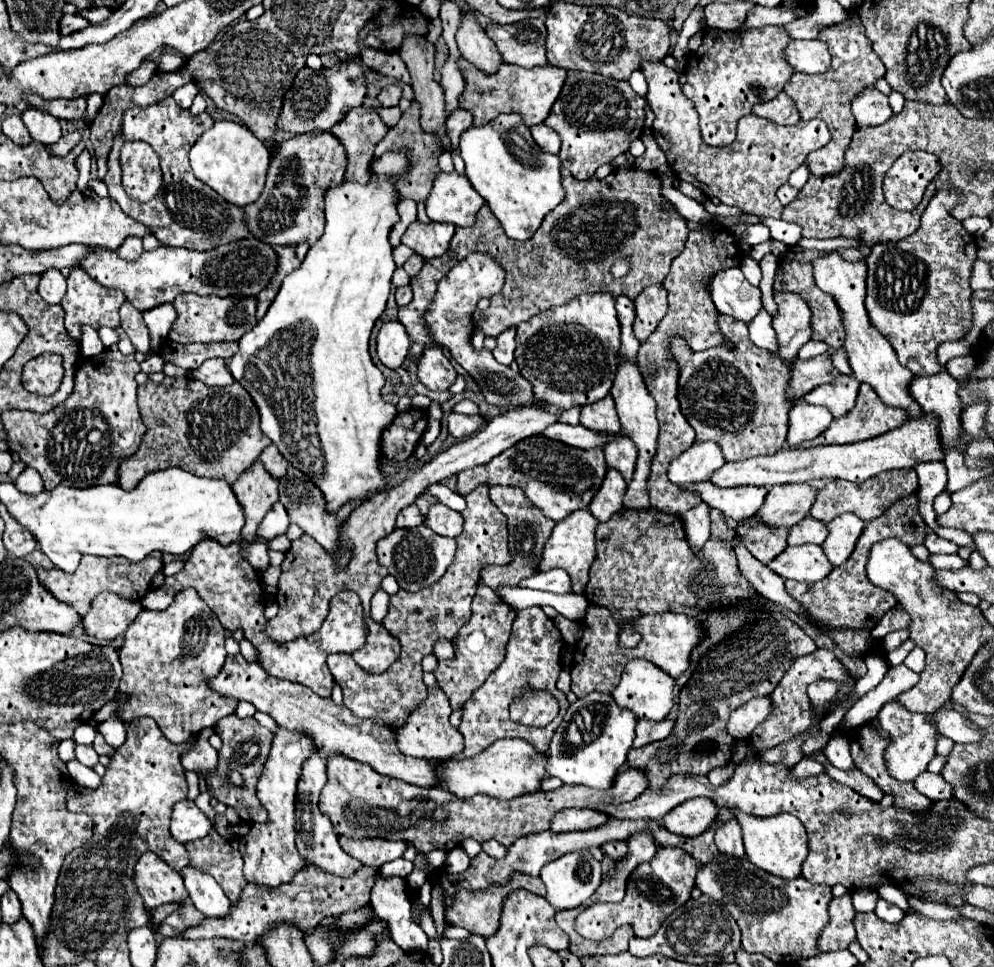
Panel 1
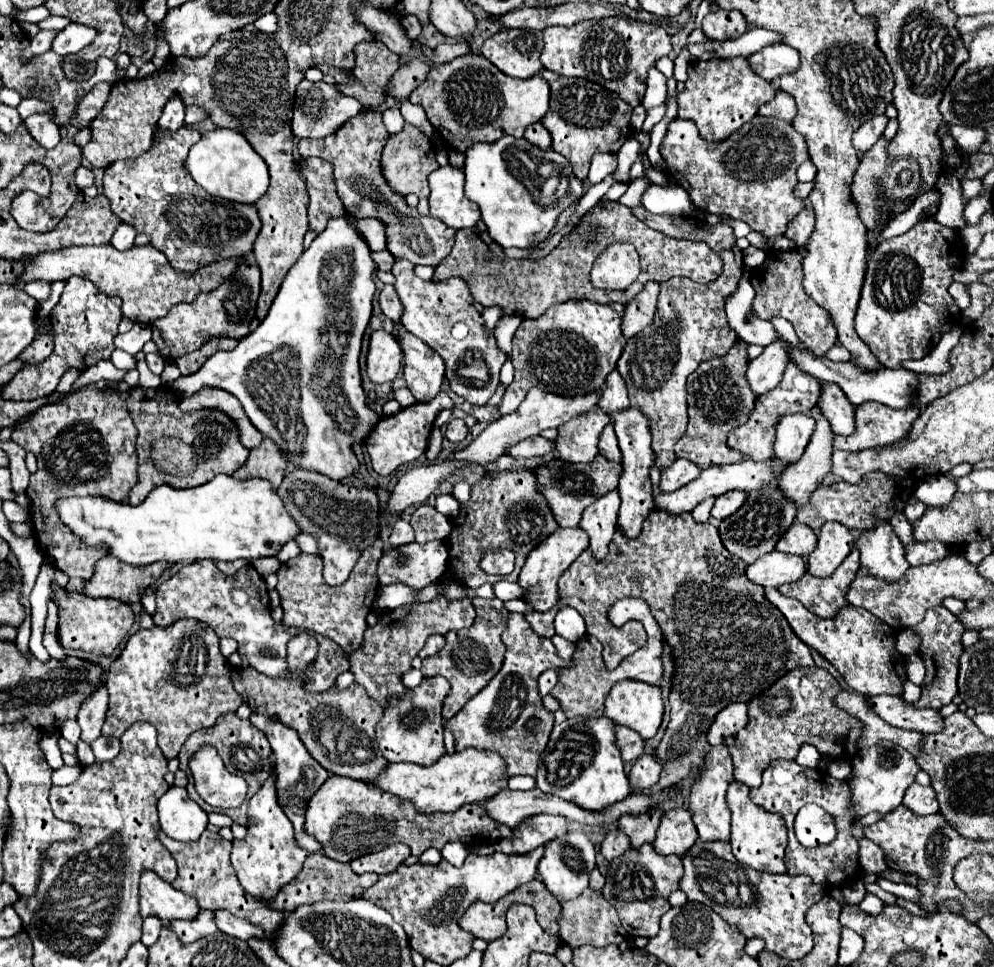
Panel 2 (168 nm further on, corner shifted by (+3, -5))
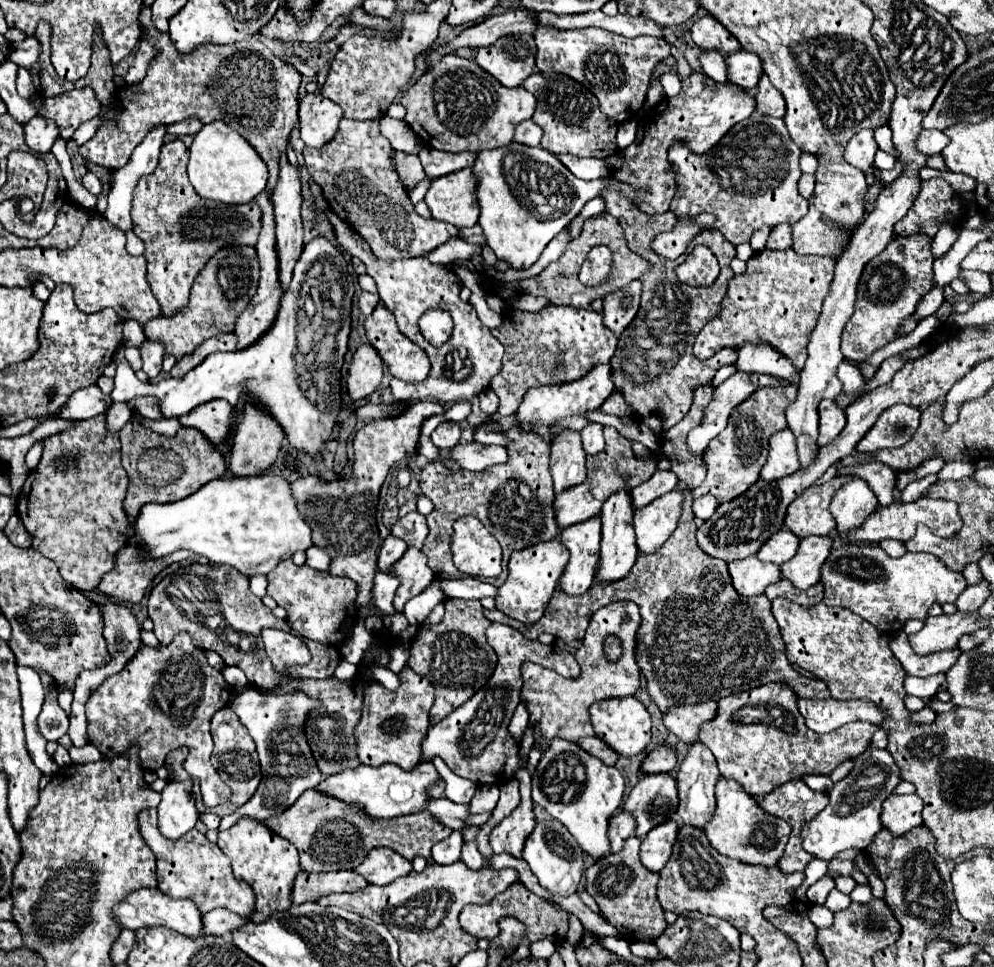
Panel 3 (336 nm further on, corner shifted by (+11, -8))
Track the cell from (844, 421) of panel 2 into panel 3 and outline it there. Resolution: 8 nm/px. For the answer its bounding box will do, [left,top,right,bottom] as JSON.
[817,399,845,445]

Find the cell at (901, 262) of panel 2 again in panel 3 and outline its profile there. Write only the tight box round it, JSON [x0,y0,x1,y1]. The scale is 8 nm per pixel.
[841,235,933,361]

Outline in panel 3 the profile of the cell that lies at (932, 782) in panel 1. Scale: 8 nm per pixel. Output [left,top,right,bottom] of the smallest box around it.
[881,795,923,837]

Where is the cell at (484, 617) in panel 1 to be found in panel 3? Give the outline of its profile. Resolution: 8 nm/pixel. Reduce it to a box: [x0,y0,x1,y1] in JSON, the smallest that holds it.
[409,599,497,725]

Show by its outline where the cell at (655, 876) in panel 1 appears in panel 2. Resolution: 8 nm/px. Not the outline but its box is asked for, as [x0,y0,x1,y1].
[603,844,683,938]

